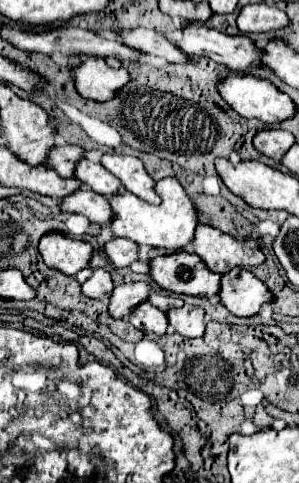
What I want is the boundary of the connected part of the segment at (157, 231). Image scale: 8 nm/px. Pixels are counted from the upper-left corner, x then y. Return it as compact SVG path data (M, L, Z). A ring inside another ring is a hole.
M173 177L157 181L157 193L163 199L159 205L151 205L129 191L123 191L123 195L115 195L113 199L109 199L109 203L113 205L113 213L115 213L115 219L109 225L113 227L115 237L127 237L139 245L181 251L185 245L193 241L195 227L199 225L195 203L185 193L181 183Z

